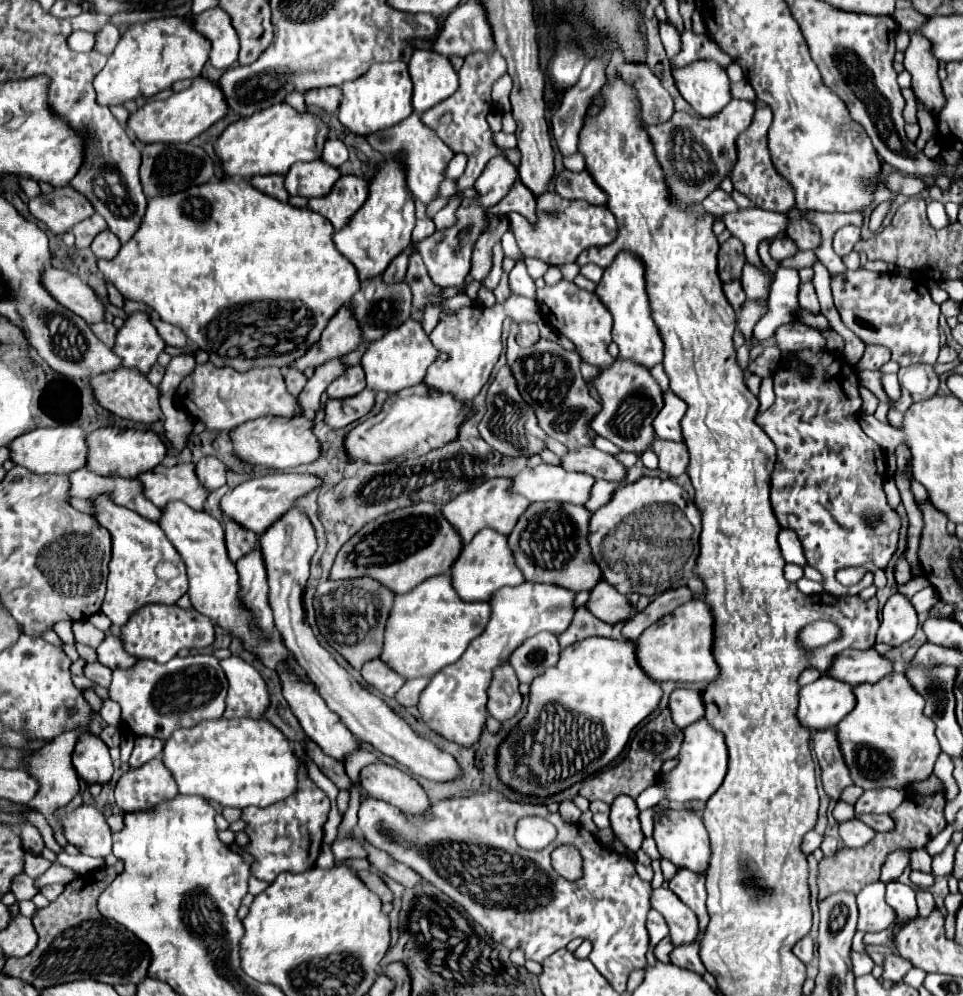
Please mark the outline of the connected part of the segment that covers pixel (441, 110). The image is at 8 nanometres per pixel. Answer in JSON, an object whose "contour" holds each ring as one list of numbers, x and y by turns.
{"contour":[[494,52,494,54,470,54,464,58,464,66,462,70,458,72,460,76,460,86,458,90,446,98,444,102,436,104,432,110,424,112,420,116,420,120,432,128,434,132,438,132,438,138,454,152,462,152,468,156,468,166,464,170,464,174,458,178,458,190,464,190,464,188,472,188,472,184,476,182,476,178,482,174,486,162,494,156,504,156,508,158,508,162,512,164,518,164,520,162,520,154,518,154,518,148,516,150,502,150,494,144,494,138,492,138,492,130,486,122,486,116,490,112,490,92,492,92,492,84,506,72,506,62,504,58]]}

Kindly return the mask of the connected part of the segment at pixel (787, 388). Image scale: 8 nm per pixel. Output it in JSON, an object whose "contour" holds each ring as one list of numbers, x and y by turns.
{"contour":[[822,348,822,350,800,350,794,354,800,366,808,368,810,374,802,374,798,370,782,364,778,374,774,374,774,392,776,402,756,416,758,426,770,436,778,454,770,480,770,500,774,514,782,528,794,530,798,540,802,542,806,562,814,566,822,574,822,588,828,594,858,594,862,588,872,584,872,572,866,572,864,578,854,586,842,586,834,576,840,568,846,566,864,566,872,562,878,568,886,568,896,544,900,518,888,506,882,484,886,476,886,456,882,448,864,434,858,416,862,410,862,396,858,392,860,382,852,366,844,360,838,360,838,354]]}

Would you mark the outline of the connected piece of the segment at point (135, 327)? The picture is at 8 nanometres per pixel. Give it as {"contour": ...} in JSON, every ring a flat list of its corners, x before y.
{"contour":[[134,312,118,330,114,352,122,358,122,366,138,368,148,374,166,342,158,334,148,312]]}

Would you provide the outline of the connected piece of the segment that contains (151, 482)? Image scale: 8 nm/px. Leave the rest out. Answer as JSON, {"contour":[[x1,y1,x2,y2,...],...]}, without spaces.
{"contour":[[160,464,154,470,138,474,138,480,146,498,160,510,174,500,182,500,190,508,202,510,202,504,208,496,208,492,198,484,194,464,176,464,172,468]]}

